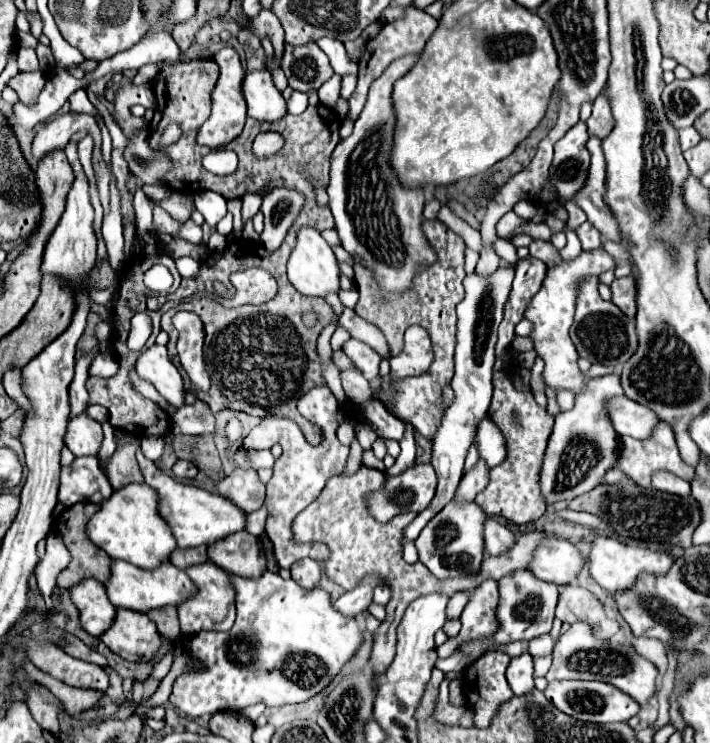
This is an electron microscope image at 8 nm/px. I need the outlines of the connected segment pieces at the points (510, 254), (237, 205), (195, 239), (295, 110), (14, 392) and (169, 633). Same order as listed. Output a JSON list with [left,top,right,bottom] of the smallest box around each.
[[493,239,519,264],[227,200,243,230],[177,220,201,244],[289,92,307,114],[3,368,29,412],[147,608,179,640]]

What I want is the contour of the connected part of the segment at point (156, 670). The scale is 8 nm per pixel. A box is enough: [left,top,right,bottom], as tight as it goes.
[153,652,173,678]

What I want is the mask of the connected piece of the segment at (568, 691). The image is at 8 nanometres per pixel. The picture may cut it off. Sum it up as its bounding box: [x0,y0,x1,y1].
[543,680,639,724]

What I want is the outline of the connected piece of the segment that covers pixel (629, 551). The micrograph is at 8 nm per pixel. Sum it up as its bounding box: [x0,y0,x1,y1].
[589,538,675,594]

